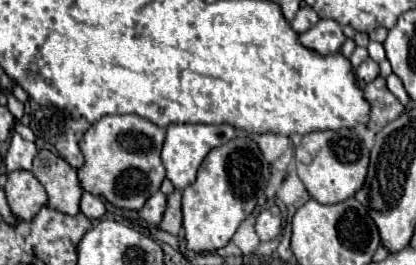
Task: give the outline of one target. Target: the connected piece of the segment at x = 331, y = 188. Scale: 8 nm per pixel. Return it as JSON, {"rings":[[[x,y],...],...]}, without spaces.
{"rings":[[[349,128],[317,130],[303,136],[295,148],[295,170],[307,192],[321,204],[343,202],[363,186],[369,166],[369,148],[361,134]]]}

